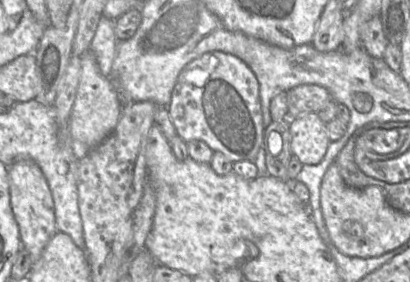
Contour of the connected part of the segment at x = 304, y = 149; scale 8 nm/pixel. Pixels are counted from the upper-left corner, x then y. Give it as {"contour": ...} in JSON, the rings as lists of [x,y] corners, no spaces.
{"contour":[[[311,112],[290,119],[290,148],[303,165],[316,165],[324,158],[330,139],[326,123]]]}

